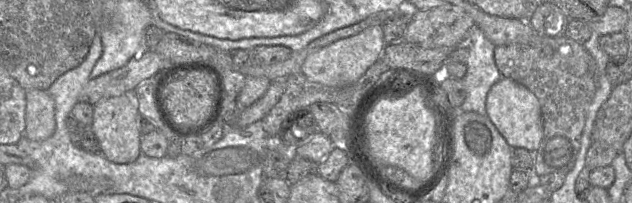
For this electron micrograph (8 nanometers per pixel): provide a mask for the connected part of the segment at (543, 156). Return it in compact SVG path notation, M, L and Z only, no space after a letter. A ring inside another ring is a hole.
M565 35L558 37L544 36L537 46L522 44L496 46L494 59L502 77L513 79L524 85L536 95L540 102L543 139L539 149L535 152L535 165L532 169L534 178L554 172L567 174L575 164L588 108L599 84L599 70L596 61L584 45Z

